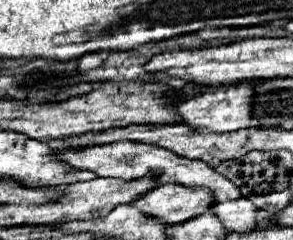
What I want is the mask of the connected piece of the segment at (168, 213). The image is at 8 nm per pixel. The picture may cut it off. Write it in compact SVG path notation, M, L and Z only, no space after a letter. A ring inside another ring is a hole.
M162 184L162 190L152 190L142 198L142 202L134 202L138 210L162 218L168 224L186 222L204 214L214 204L214 194L208 188L186 188L180 184Z

